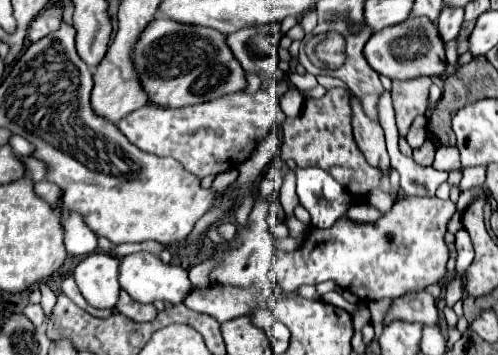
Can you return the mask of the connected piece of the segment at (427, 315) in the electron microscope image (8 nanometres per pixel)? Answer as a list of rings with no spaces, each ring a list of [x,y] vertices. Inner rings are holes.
[[[417,292],[417,294],[405,294],[401,298],[395,298],[383,318],[383,326],[403,320],[403,322],[425,322],[427,326],[437,324],[439,314],[435,306],[435,298],[429,292]]]

